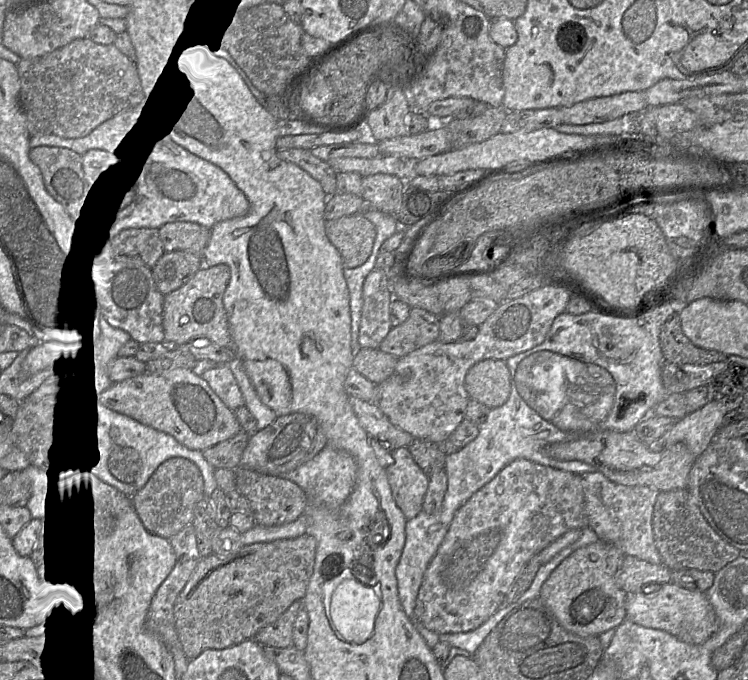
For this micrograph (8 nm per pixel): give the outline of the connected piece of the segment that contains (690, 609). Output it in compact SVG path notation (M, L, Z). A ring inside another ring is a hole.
M670 582L651 586L655 590L647 587L641 593L626 594L626 619L646 628L663 630L692 645L705 642L717 630L717 616L703 592L686 590Z

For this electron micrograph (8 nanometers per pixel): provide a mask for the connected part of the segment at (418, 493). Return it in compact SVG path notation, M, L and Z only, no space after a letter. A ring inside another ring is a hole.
M407 447L393 449L394 462L386 468L397 506L409 521L423 510L429 476L415 462Z

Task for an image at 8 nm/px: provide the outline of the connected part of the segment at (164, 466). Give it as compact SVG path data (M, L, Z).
M173 457L158 466L145 486L136 491L131 500L145 529L169 539L191 524L193 509L204 497L204 481L199 468L186 458Z

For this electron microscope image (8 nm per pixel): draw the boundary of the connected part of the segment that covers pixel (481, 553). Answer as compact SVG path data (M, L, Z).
M515 459L455 513L430 561L415 603L415 618L440 634L478 628L506 601L525 564L569 530L587 527L579 474Z

